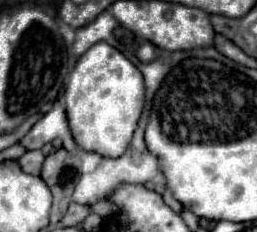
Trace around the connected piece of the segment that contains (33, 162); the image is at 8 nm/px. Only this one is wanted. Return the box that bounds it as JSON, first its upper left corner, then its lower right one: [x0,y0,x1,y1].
[17,151,45,175]

